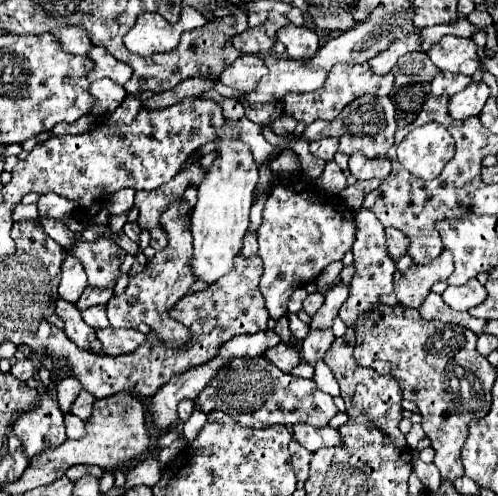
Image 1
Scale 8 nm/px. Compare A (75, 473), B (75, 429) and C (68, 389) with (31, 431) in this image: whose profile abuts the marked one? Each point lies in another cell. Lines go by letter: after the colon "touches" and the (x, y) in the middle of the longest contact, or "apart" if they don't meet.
A: apart
B: touches (64, 426)
C: touches (57, 400)

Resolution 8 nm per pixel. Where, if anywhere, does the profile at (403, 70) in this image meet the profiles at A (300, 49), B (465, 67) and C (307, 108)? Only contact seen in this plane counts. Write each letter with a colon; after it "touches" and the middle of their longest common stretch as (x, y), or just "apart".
A: apart
B: touches (433, 62)
C: touches (394, 78)

